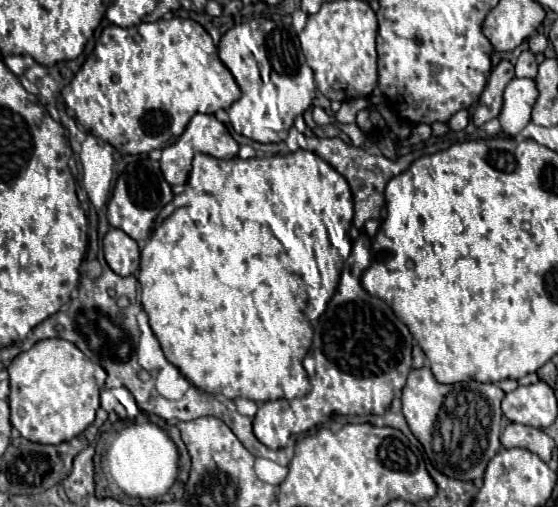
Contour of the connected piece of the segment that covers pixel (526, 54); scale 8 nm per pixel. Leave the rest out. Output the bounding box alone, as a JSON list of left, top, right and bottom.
[516,50,538,78]

